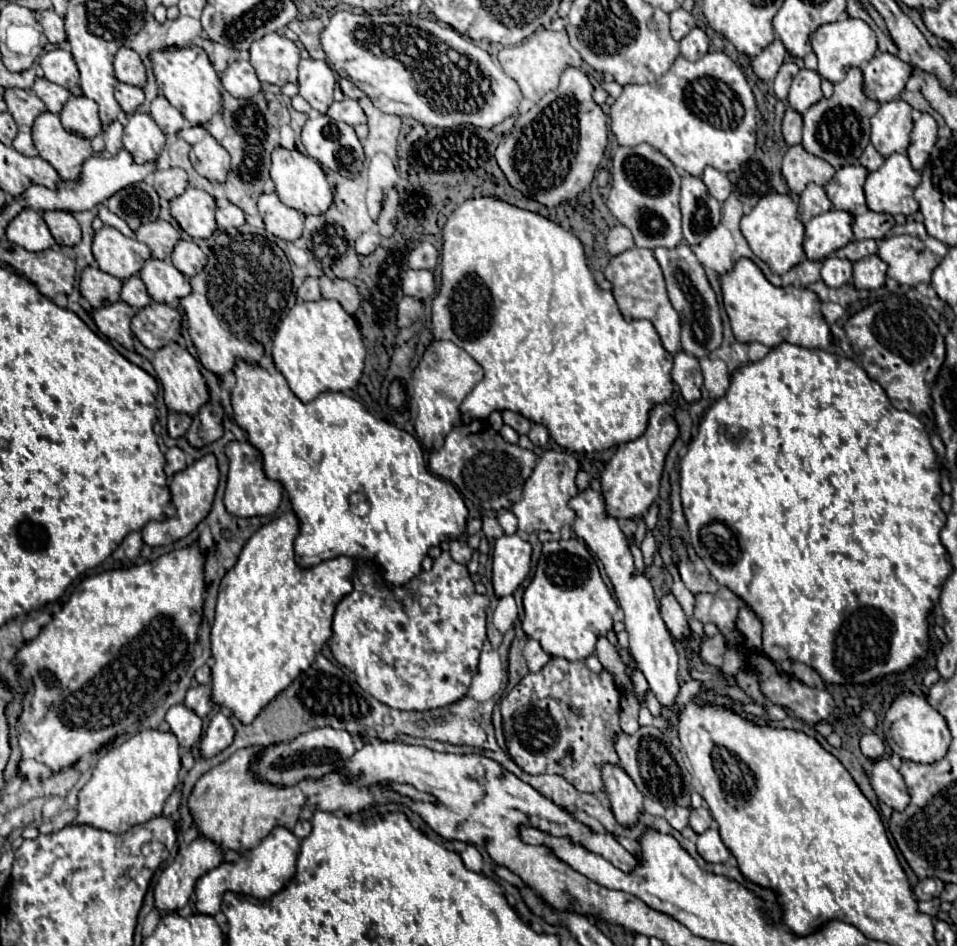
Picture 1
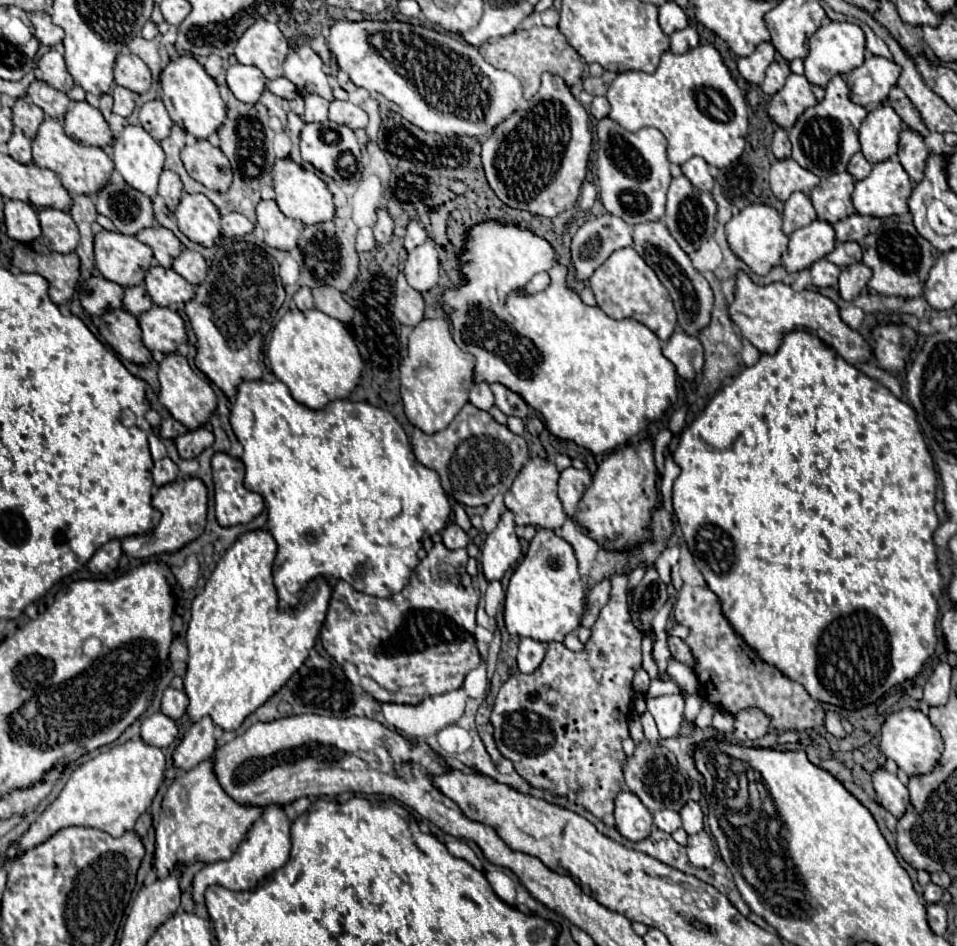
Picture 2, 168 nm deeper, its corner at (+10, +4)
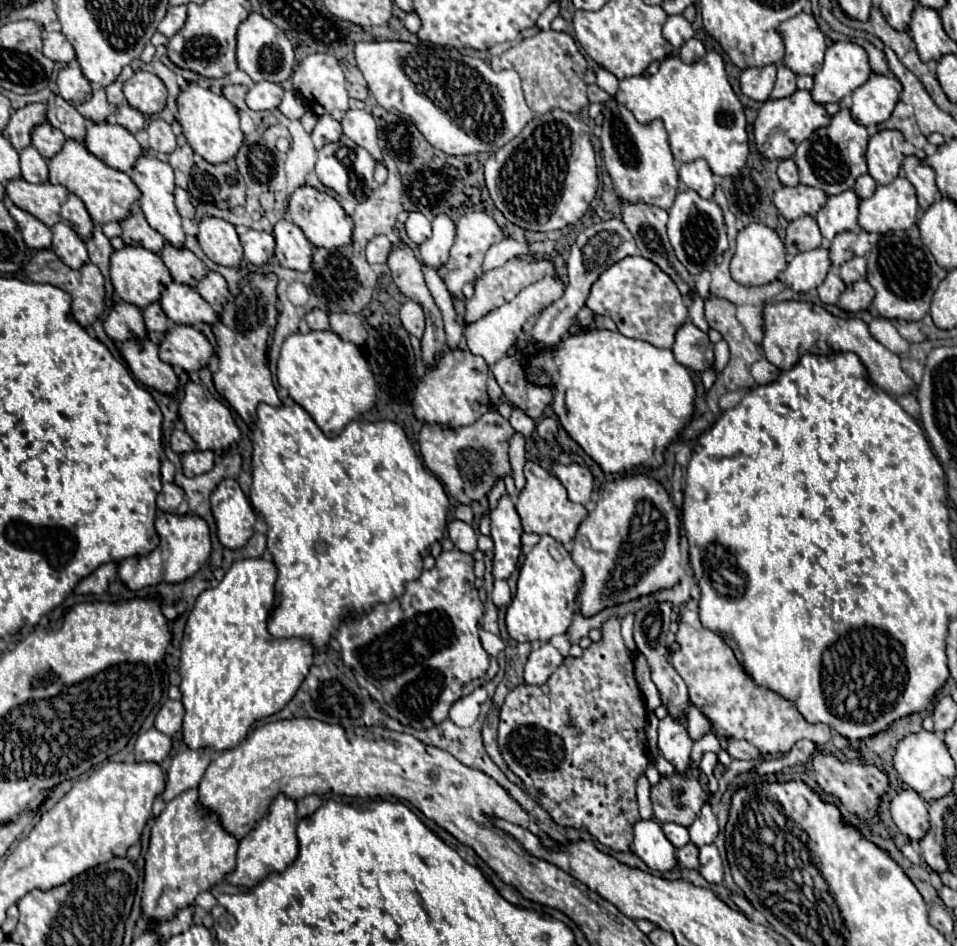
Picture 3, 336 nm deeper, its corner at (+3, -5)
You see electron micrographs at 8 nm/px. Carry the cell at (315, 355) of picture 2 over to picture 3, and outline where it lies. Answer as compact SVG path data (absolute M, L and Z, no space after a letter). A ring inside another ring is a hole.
M333 330L291 334L281 348L277 380L289 396L309 412L325 436L337 436L351 420L375 404L375 378L367 360L353 342L345 342Z

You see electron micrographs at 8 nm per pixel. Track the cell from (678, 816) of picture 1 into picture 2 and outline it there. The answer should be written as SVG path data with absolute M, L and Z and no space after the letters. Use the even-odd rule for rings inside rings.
M664 809L664 811L656 811L654 813L654 823L658 829L666 831L666 833L674 833L676 829L682 827L682 821L680 821L680 815L676 811L670 811L670 809Z

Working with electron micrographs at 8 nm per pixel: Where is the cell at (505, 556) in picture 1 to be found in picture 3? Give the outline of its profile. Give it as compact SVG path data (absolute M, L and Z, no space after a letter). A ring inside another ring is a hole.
M505 494L501 496L497 508L491 512L491 540L495 544L495 550L493 550L495 554L493 556L493 578L495 580L507 580L517 570L517 562L521 556L521 534L523 534L523 528L521 528L519 514L515 510L513 500Z

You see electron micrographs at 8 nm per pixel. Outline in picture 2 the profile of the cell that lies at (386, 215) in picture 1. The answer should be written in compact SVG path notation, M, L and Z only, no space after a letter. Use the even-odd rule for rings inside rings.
M380 211L378 213L378 221L374 225L374 237L376 237L376 241L382 243L382 245L390 243L392 241L392 231L394 231L392 227L394 227L394 223L392 223L390 215L386 211Z

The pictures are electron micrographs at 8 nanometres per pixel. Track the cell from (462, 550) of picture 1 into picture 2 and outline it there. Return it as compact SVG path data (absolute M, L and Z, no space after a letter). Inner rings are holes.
M450 523L442 531L442 541L444 541L444 545L448 549L460 549L460 547L466 547L468 545L468 535L456 523Z

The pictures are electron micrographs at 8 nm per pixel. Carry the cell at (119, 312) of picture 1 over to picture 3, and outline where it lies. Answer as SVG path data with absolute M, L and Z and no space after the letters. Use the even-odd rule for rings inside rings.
M127 340L121 348L123 358L127 360L129 370L133 376L155 390L173 394L177 390L177 376L173 368L165 362L161 362L157 354L157 344L151 340Z

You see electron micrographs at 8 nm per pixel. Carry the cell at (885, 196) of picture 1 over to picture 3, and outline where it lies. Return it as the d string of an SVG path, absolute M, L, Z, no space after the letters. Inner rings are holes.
M897 176L891 184L879 184L871 198L859 202L859 226L865 232L907 230L917 222L917 196L913 184Z

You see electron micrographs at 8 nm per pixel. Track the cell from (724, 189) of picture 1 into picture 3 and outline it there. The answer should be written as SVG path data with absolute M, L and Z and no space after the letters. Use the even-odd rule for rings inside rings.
M695 160L691 164L681 164L679 180L687 188L695 190L701 198L713 198L713 192L715 192L713 172L711 172L711 168L707 168L705 160Z

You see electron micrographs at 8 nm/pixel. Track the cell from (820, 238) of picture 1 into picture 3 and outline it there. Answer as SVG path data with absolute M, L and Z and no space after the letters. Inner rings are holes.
M819 246L807 252L801 252L791 258L791 262L785 268L785 284L797 292L807 292L811 288L817 288L827 272L831 268L829 250Z

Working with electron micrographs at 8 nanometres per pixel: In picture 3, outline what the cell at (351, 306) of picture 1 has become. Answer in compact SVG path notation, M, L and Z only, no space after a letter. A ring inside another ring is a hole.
M331 312L329 322L331 322L331 330L337 332L339 336L343 336L343 340L351 340L357 346L361 346L367 340L367 332L357 314Z

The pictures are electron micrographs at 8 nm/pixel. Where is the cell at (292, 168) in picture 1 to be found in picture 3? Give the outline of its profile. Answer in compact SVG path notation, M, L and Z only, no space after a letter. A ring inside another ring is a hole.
M305 184L305 186L299 186L299 188L291 194L287 214L289 214L289 220L303 230L303 234L307 236L307 240L309 240L313 246L339 248L339 246L351 242L353 224L349 222L345 210L341 208L341 204L339 204L333 196L329 196L327 192L321 192L321 190L313 188L313 186L307 186L307 184Z

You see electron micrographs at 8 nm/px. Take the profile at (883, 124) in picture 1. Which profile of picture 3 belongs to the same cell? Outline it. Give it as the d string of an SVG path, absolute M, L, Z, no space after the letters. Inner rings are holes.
M879 130L869 138L867 146L867 166L869 174L877 180L877 184L889 184L901 168L903 152L903 134L899 130Z

